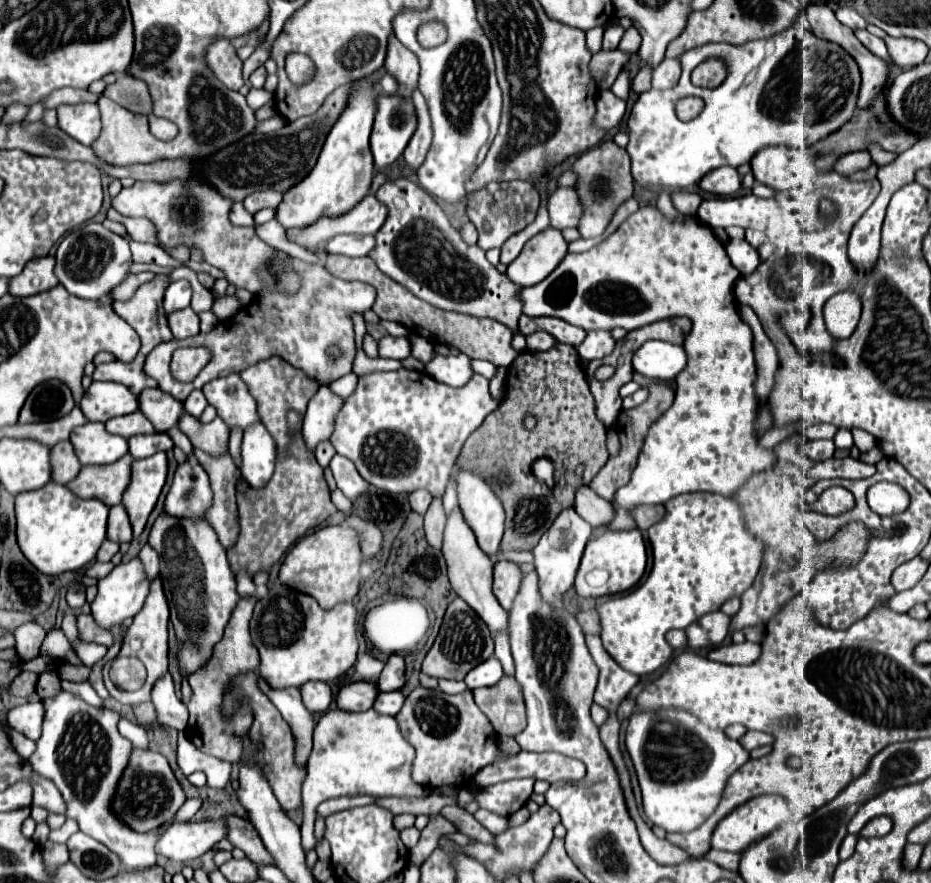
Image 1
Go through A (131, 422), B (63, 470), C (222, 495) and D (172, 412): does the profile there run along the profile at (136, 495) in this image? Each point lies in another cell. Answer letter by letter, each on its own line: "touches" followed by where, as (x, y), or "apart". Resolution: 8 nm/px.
A: apart
B: apart
C: apart
D: apart

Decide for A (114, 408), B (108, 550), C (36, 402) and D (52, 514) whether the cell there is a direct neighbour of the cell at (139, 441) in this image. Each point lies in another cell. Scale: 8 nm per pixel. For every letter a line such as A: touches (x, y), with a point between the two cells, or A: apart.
A: apart
B: apart
C: apart
D: apart

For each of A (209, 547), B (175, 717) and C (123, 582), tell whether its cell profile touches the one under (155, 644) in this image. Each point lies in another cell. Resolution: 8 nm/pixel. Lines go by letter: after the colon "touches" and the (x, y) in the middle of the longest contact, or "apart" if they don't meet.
A: touches (165, 597)
B: touches (155, 683)
C: touches (144, 601)

